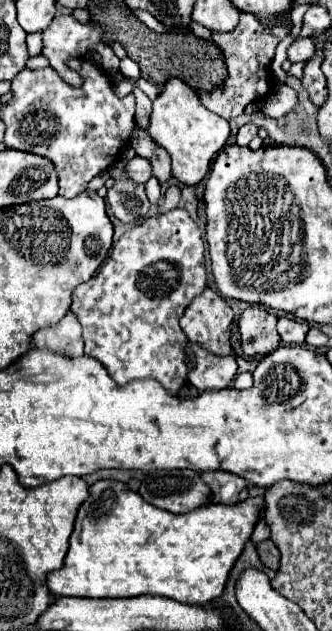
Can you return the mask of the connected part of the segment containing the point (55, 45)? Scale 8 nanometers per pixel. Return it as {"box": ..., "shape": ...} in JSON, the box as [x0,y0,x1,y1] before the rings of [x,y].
{"box":[27,16,119,88],"shape":[[[57,16],[57,18],[49,24],[49,28],[43,32],[43,44],[45,44],[45,46],[43,46],[43,54],[45,54],[49,60],[45,60],[45,56],[39,54],[39,56],[27,60],[27,68],[31,68],[31,70],[47,68],[49,62],[51,62],[51,68],[55,68],[59,76],[65,82],[75,88],[79,88],[83,84],[83,78],[77,72],[71,70],[65,62],[67,62],[69,58],[83,58],[89,50],[95,50],[95,52],[101,54],[101,60],[103,60],[103,66],[105,66],[107,72],[119,72],[119,58],[113,54],[113,50],[111,50],[109,44],[101,42],[101,36],[103,36],[103,30],[101,30],[97,24],[93,24],[93,22],[89,22],[89,24],[79,24],[73,16]]]}

